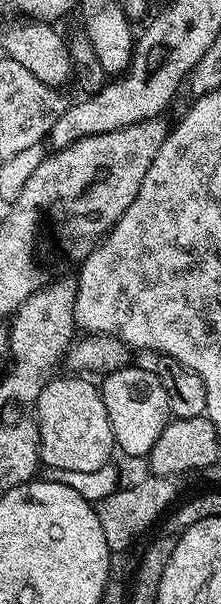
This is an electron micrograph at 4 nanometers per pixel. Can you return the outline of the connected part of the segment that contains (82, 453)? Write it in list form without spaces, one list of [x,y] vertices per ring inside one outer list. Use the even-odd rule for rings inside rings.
[[[65,374],[62,380],[50,379],[45,385],[45,389],[39,394],[37,399],[37,415],[35,417],[39,425],[39,444],[43,449],[43,460],[48,467],[58,468],[59,470],[99,470],[99,466],[110,463],[112,452],[115,452],[113,442],[113,431],[111,430],[111,422],[107,418],[107,406],[103,406],[103,398],[101,397],[101,389],[96,383],[92,384],[92,379],[82,378],[77,374]]]

